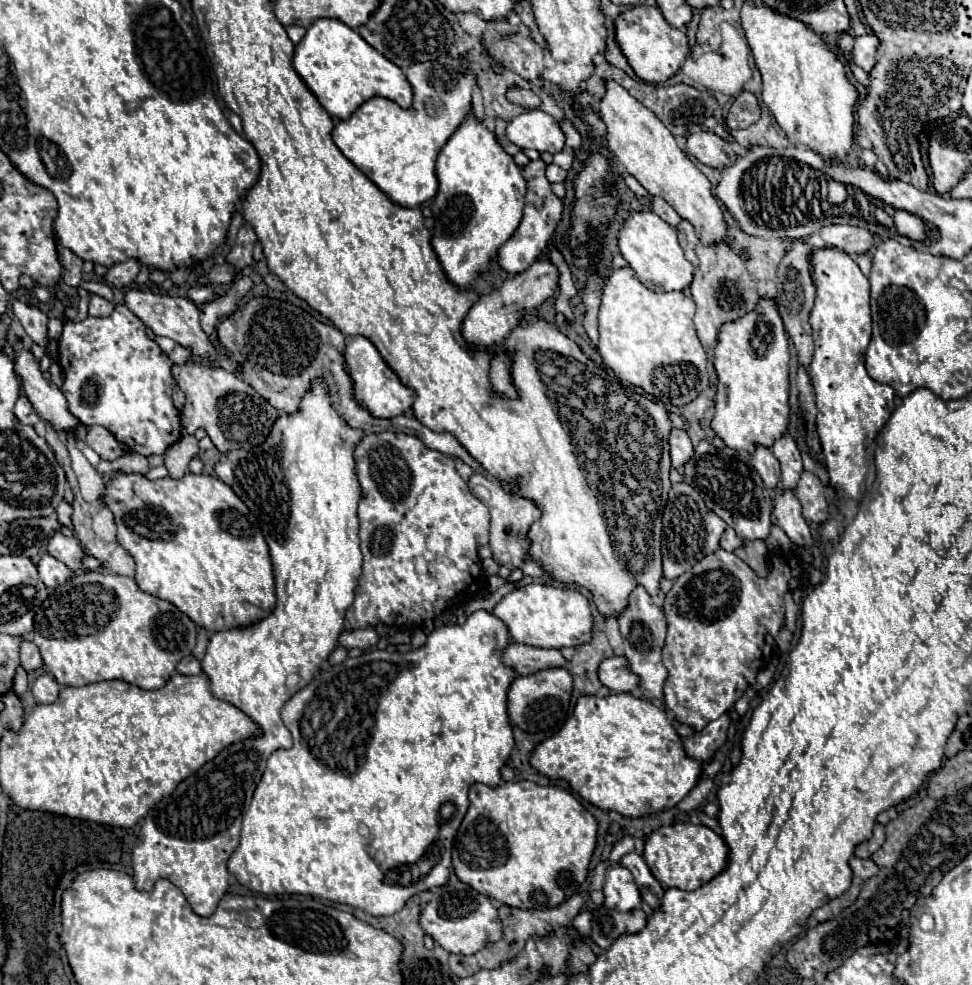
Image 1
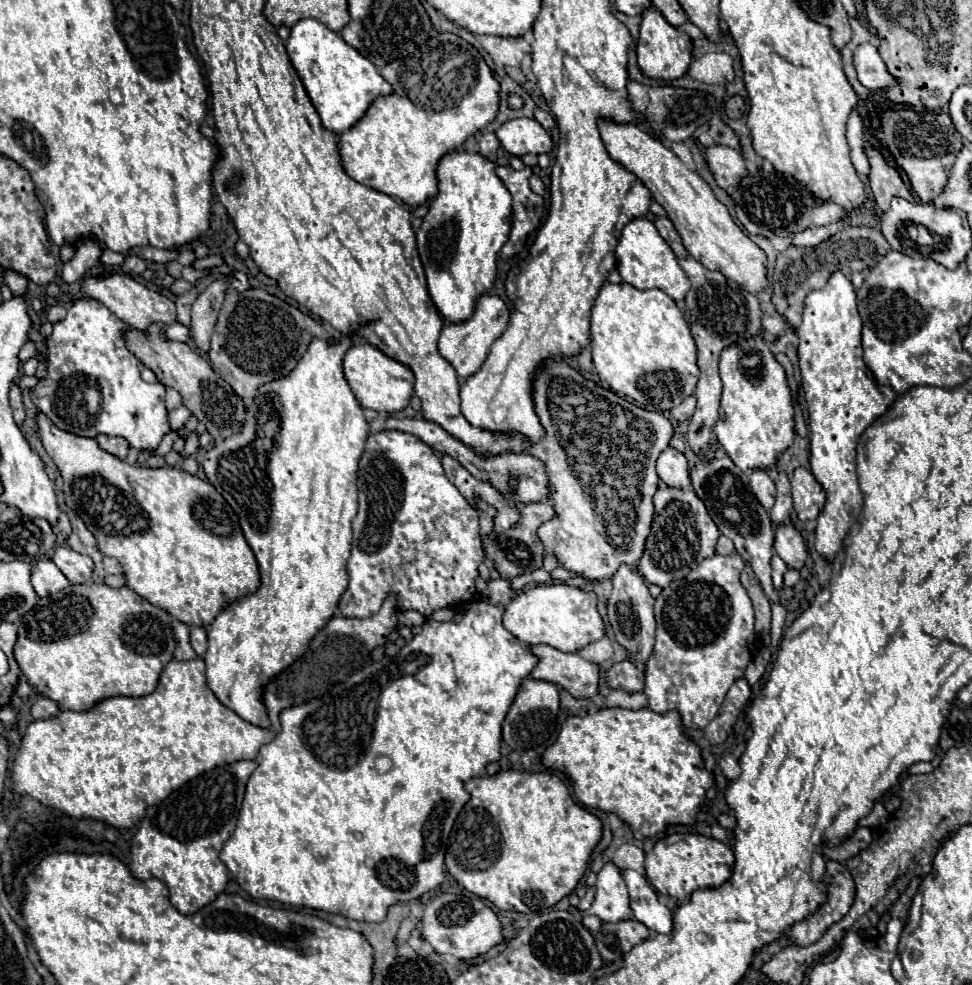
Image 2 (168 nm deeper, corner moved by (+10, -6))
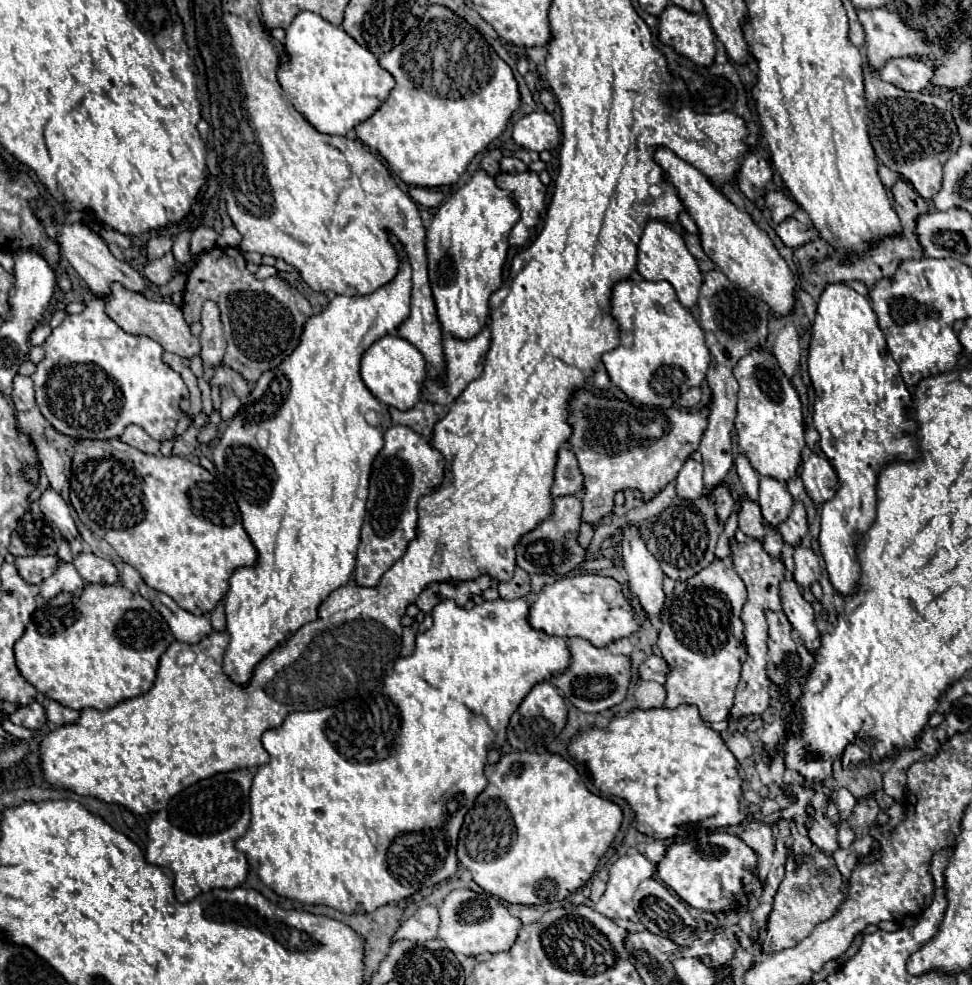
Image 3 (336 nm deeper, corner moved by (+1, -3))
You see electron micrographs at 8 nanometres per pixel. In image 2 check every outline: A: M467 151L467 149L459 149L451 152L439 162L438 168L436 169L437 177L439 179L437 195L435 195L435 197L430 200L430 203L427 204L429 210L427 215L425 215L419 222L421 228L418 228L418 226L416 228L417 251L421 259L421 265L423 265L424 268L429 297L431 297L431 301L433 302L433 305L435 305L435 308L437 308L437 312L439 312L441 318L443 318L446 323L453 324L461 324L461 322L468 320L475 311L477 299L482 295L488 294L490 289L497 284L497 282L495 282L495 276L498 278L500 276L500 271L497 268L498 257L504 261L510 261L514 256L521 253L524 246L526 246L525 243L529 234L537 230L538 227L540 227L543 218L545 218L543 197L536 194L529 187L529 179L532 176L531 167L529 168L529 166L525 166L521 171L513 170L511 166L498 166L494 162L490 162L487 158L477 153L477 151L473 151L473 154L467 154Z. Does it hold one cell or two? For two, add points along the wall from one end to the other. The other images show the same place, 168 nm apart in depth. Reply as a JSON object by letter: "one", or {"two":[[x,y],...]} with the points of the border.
{"A":{"two":[[496,165],[494,172],[511,196],[511,224],[508,238],[500,248],[499,256]]}}

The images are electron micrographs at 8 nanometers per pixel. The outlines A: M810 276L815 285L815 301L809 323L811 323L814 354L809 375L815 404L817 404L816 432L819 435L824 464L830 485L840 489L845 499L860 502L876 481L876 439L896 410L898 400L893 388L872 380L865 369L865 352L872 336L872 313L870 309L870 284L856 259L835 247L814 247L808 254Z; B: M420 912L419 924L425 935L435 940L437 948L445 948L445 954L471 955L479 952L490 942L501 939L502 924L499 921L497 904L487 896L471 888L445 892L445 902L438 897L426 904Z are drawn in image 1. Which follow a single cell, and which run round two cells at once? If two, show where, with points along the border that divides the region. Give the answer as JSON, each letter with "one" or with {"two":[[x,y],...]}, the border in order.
{"A":"one","B":"one"}

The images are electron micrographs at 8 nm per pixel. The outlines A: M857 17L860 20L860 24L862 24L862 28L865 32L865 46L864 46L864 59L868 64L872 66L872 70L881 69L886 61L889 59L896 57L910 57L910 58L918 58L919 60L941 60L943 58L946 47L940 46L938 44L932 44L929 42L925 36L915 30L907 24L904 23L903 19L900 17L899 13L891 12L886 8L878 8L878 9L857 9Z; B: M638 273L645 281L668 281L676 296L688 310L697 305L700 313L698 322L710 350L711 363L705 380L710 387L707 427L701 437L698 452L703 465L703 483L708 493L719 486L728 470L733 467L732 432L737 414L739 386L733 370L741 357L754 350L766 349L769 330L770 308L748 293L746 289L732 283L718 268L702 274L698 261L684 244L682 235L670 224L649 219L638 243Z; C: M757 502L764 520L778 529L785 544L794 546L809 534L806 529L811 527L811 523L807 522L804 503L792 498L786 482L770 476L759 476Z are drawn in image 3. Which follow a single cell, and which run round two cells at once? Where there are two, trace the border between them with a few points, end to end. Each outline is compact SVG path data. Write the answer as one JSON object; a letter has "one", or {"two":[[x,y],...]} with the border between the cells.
{"A":"one","B":{"two":[[703,274],[698,290],[697,304]]},"C":{"two":[[795,499],[791,504],[787,517],[776,527]]}}

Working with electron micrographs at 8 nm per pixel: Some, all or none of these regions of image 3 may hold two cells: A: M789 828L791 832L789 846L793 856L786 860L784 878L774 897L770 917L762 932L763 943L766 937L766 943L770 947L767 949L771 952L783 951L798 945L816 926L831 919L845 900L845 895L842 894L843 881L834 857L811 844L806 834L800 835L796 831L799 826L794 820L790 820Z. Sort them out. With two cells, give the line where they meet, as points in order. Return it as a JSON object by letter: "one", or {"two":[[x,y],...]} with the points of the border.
{"A":"one"}

